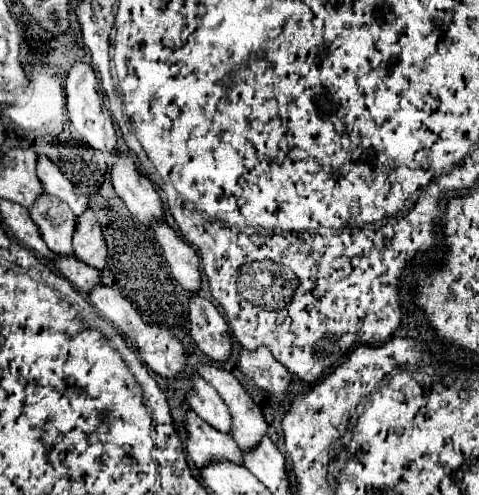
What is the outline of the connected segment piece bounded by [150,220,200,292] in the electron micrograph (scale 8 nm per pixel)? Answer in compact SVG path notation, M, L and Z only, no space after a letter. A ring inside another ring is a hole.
M156 220L150 224L160 248L162 256L170 266L172 276L190 292L198 292L200 288L200 262L196 250L176 232L170 228L166 220Z

